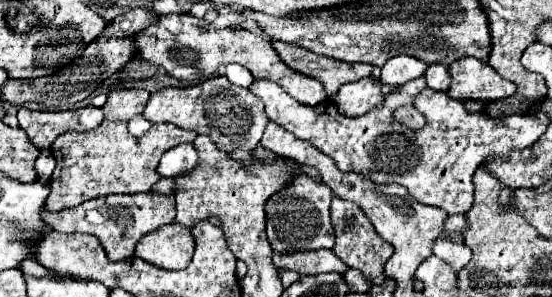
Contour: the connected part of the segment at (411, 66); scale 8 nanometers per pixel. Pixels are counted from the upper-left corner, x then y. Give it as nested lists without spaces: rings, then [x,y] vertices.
[[[402,55],[402,57],[394,57],[392,61],[388,61],[384,67],[382,67],[382,83],[388,83],[388,85],[404,85],[412,79],[418,79],[426,73],[430,65],[426,65],[424,61],[418,61],[414,57],[408,57],[408,55]]]

